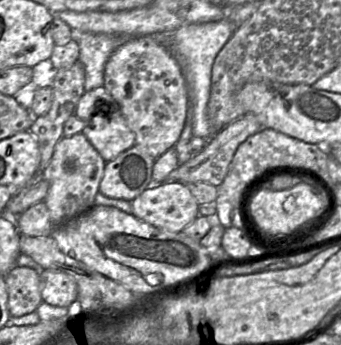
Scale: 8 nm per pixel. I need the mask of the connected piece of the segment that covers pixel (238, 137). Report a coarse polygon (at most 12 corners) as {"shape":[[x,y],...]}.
{"shape":[[245,114],[208,139],[167,181],[218,187],[238,146],[263,130]]}

